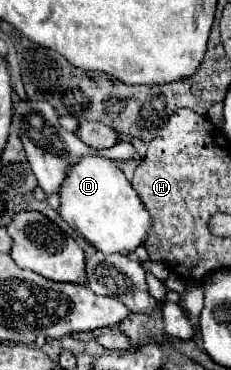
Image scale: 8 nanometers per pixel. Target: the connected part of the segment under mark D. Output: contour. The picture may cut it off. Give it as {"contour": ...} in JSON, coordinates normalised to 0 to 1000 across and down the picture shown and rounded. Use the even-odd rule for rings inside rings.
{"contour":[[[368,419],[342,441],[290,457],[273,505],[255,505],[255,581],[290,608],[342,624],[368,651],[411,662],[455,689],[541,689],[584,678],[593,662],[628,651],[654,614],[654,586],[541,468],[498,446],[498,435],[420,419]]]}

